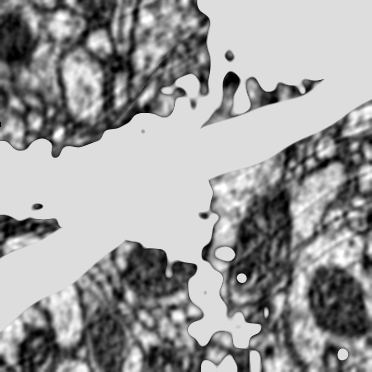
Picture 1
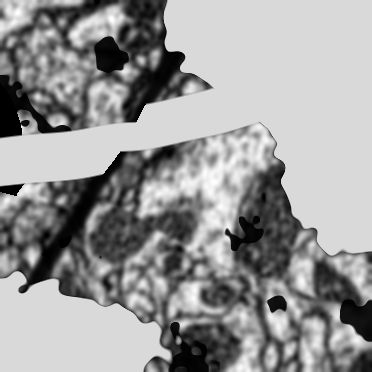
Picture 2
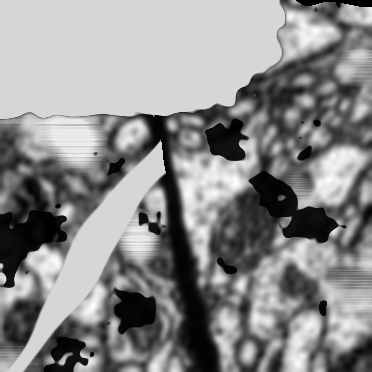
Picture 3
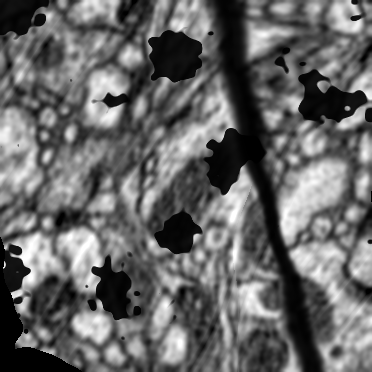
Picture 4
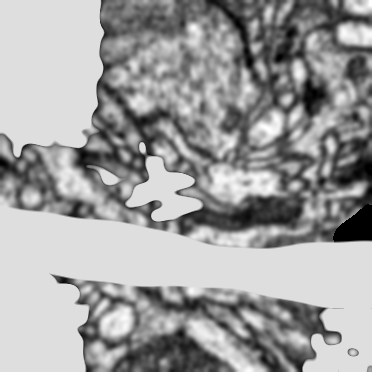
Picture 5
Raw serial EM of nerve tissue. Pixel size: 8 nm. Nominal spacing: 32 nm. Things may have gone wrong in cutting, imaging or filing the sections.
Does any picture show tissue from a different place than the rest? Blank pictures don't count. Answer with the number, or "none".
5

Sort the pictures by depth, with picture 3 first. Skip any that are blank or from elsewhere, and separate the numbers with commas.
3, 2, 4, 1

